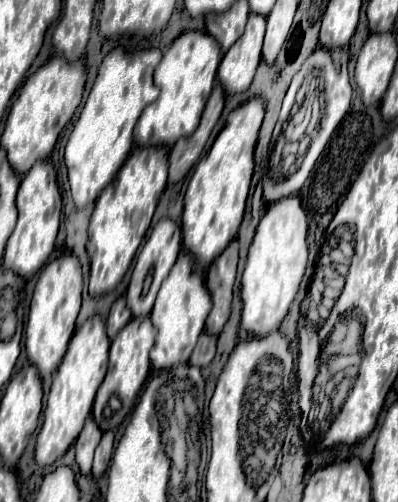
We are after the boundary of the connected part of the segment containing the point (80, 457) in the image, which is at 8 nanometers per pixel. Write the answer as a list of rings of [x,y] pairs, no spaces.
[[[89,416],[89,418],[85,420],[85,426],[83,426],[81,434],[79,434],[77,440],[75,440],[77,464],[79,464],[79,468],[81,468],[83,474],[89,474],[89,472],[91,472],[93,450],[95,450],[95,444],[99,444],[99,436],[101,436],[101,430],[99,430],[99,426],[95,424],[93,416]]]

